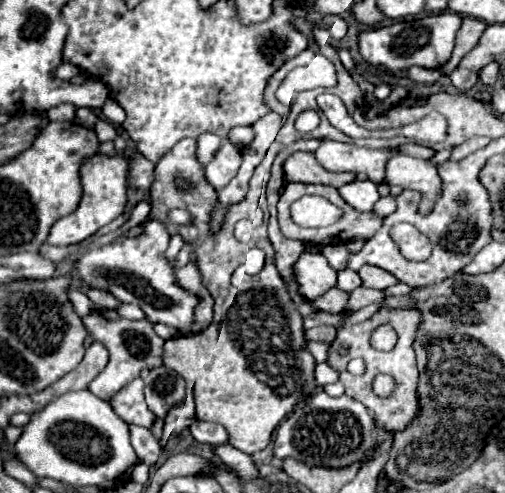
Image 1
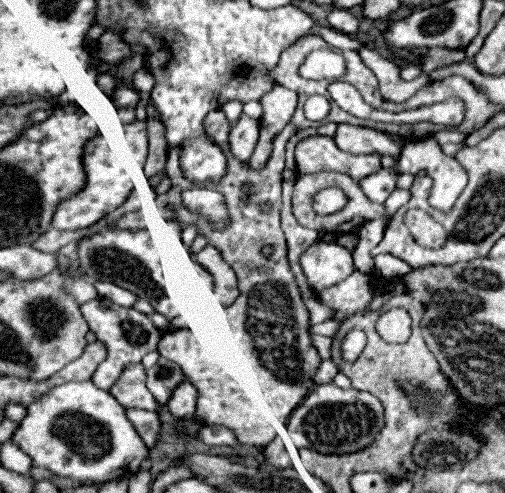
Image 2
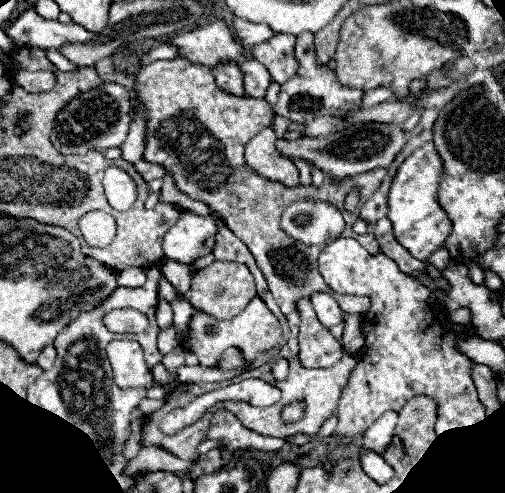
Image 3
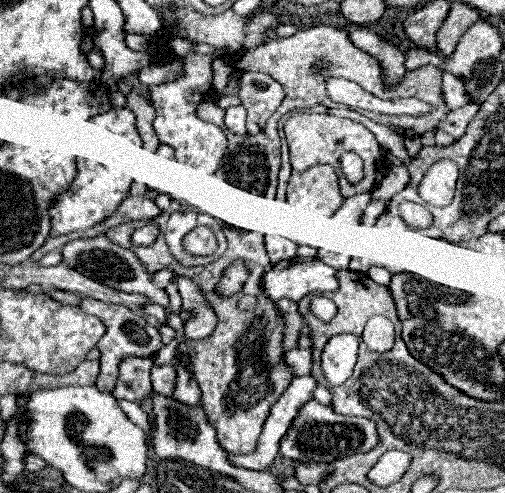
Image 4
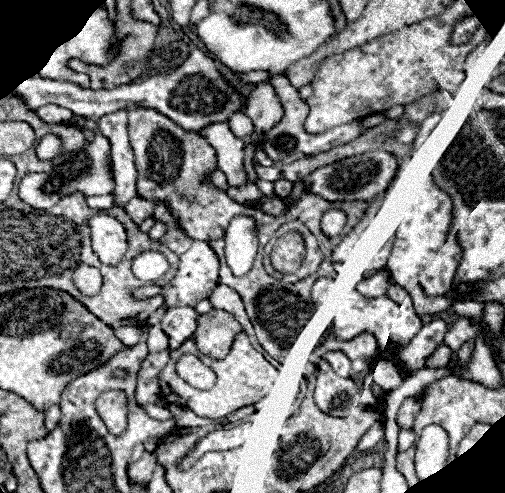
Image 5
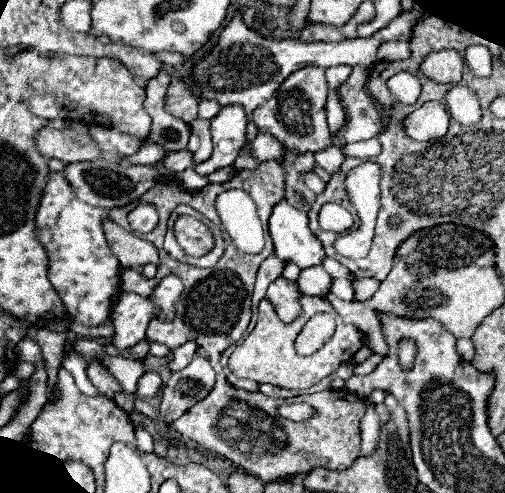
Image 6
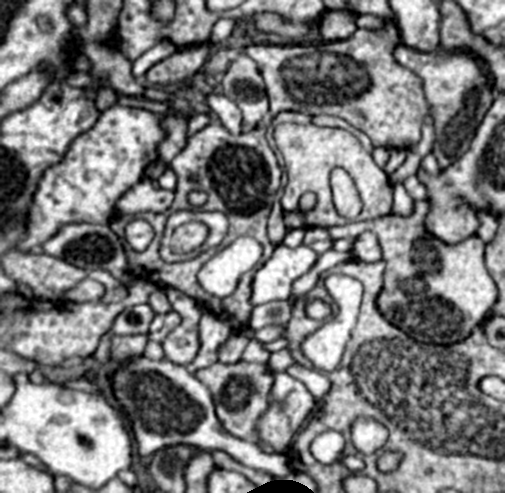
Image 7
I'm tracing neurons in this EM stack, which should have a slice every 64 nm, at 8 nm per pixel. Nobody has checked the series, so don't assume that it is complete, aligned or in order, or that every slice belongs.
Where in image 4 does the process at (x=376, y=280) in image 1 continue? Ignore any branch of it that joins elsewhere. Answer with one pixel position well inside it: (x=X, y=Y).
(x=379, y=275)

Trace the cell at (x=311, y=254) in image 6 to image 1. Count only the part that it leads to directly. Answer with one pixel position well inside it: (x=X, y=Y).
(x=313, y=272)

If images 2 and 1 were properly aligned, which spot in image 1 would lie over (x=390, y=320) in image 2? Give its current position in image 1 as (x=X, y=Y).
(x=376, y=329)

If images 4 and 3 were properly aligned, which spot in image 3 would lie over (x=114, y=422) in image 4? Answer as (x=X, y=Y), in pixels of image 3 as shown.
(x=277, y=12)

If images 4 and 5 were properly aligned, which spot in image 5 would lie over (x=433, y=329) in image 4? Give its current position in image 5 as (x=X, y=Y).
(x=45, y=320)

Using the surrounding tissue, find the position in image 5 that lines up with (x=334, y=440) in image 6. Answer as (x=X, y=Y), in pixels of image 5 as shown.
(x=196, y=476)

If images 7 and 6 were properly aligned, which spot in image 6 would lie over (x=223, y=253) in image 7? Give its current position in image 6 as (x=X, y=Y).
(x=227, y=229)

